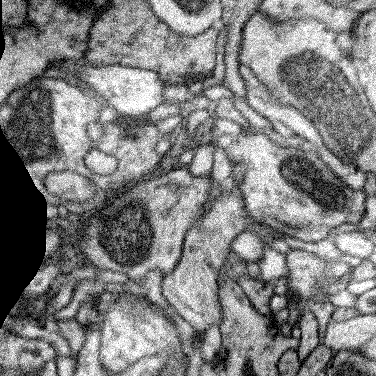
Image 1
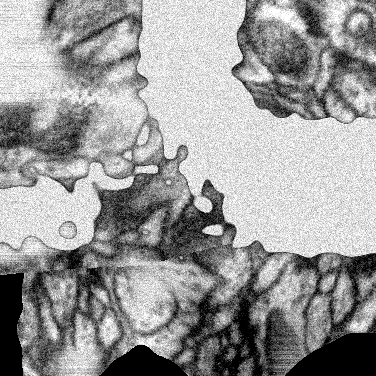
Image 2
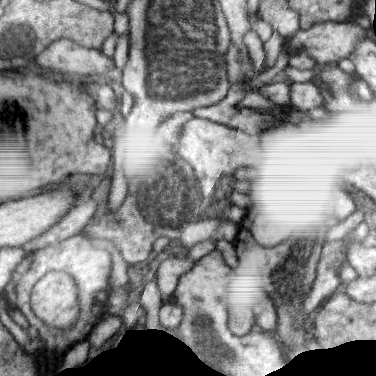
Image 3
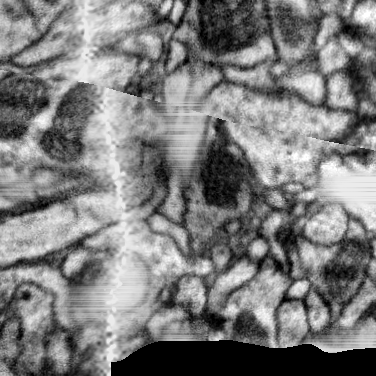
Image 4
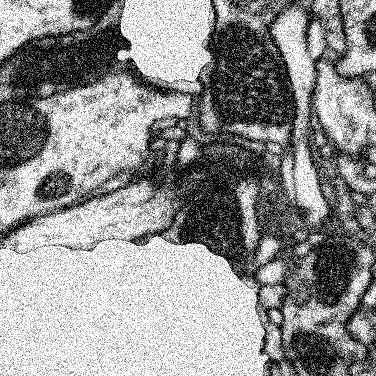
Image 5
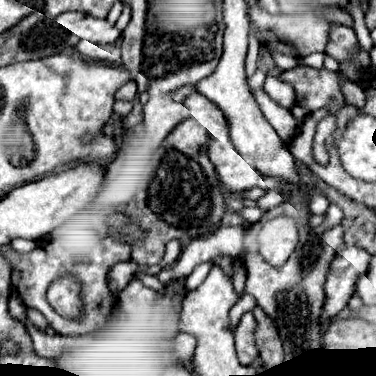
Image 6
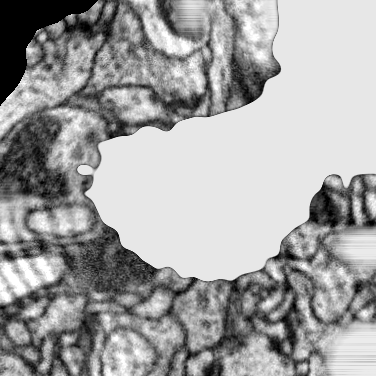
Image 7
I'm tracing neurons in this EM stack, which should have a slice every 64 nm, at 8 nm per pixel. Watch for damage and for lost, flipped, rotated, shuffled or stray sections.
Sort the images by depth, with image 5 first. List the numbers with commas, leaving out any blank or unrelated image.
5, 6, 3, 4, 2, 7, 1

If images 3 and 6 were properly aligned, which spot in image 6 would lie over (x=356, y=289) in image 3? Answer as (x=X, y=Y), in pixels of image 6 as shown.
(x=358, y=311)

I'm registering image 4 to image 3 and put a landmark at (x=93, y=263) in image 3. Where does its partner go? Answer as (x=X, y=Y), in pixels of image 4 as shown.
(x=160, y=246)

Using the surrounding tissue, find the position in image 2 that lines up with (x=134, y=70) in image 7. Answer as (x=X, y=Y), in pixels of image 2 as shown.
(x=98, y=12)

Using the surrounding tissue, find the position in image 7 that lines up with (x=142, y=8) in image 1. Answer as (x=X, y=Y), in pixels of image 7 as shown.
(x=131, y=28)

